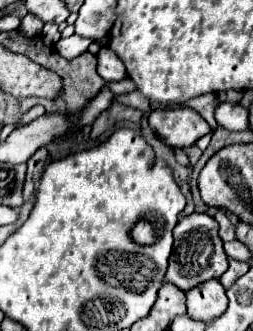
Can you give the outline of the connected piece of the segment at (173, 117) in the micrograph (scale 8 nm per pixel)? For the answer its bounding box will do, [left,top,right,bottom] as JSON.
[149,108,209,148]

